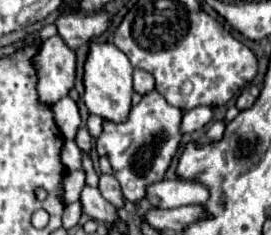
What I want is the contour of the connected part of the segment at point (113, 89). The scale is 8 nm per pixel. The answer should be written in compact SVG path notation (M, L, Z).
M93 41L89 45L89 53L85 59L85 71L83 71L83 85L85 95L83 101L89 109L89 113L99 115L107 121L127 121L127 115L131 111L131 95L133 95L133 65L129 63L127 55L119 51L113 43L97 43Z

